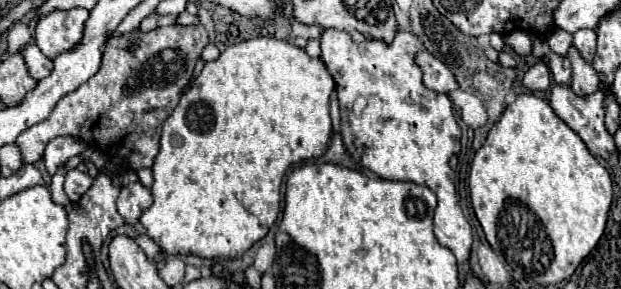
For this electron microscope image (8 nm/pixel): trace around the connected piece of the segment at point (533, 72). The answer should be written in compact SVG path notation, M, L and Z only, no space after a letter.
M542 59L536 61L524 75L524 87L530 91L546 91L550 87L550 71Z

